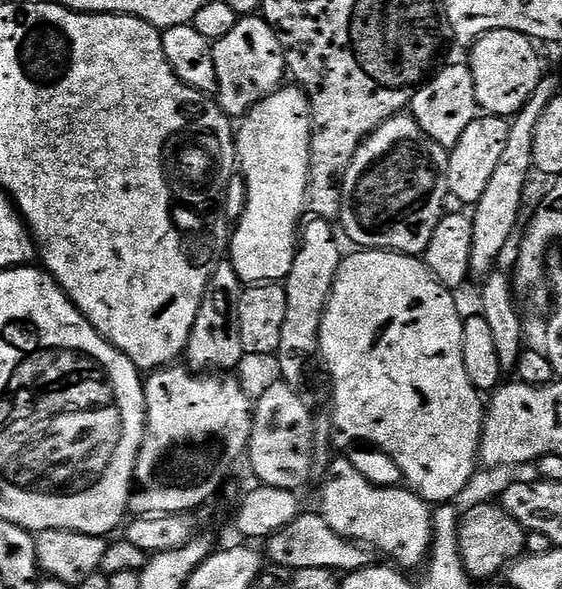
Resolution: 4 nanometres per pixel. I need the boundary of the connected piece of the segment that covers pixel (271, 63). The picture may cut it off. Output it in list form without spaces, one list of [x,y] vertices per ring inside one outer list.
[[[261,16],[239,17],[236,28],[214,43],[214,59],[218,81],[216,101],[231,120],[241,119],[260,100],[275,94],[288,74],[280,40]]]

